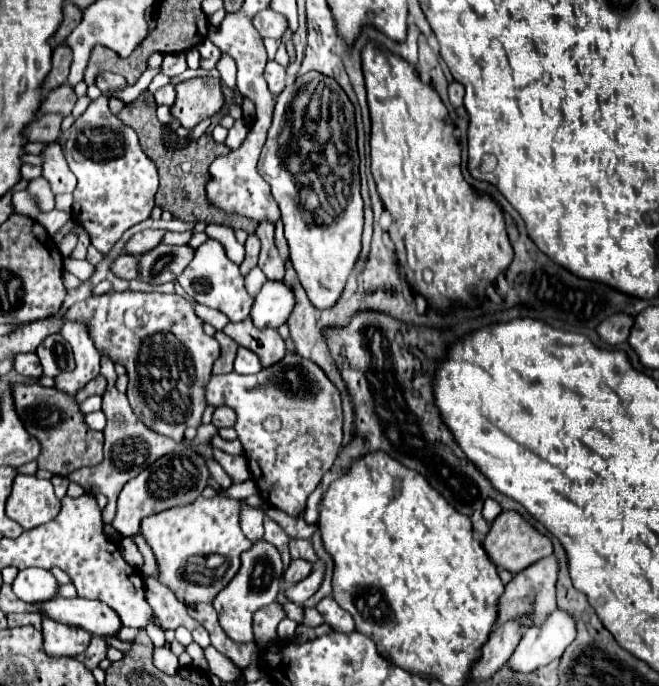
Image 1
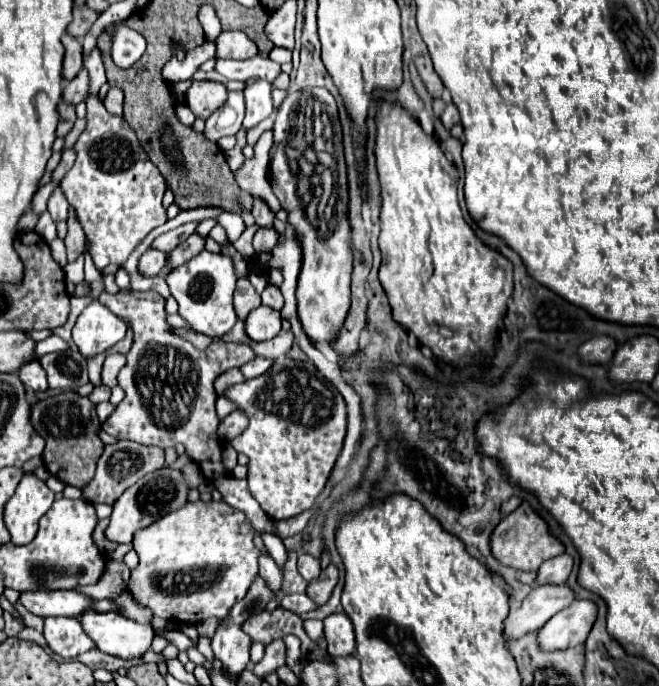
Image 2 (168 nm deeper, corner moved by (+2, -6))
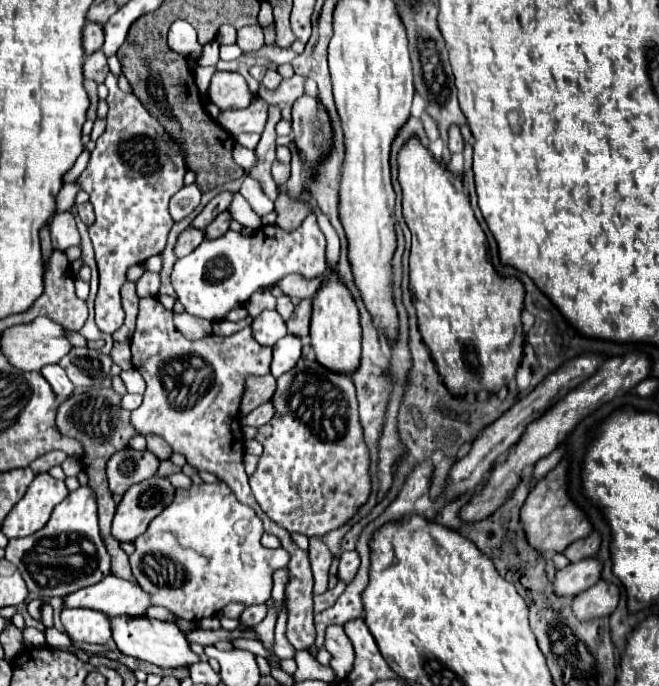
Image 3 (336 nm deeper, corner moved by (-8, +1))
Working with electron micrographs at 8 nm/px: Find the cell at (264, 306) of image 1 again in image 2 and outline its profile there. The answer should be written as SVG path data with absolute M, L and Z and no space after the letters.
M266 305L256 307L246 317L246 333L254 341L266 341L276 337L280 333L280 327L282 327L280 311L268 309Z

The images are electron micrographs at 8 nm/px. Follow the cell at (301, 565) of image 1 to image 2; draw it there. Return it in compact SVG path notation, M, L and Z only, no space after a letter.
M300 553L298 557L298 573L306 579L306 581L312 581L320 575L320 561L314 559L312 555L306 555L306 553Z

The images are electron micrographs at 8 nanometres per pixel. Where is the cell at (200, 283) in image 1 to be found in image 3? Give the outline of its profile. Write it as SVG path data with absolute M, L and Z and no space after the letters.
M310 214L290 232L278 228L278 224L262 226L250 236L228 230L216 240L204 240L198 250L180 258L172 272L172 286L188 314L218 322L232 308L244 306L256 290L276 286L278 278L284 278L286 274L302 274L306 278L320 276L326 270L324 248L326 240L316 214Z

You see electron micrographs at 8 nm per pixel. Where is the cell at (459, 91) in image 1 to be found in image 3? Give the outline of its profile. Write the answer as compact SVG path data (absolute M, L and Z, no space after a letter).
M452 126L452 128L450 128L448 148L450 148L450 154L458 154L458 152L462 152L462 150L464 150L464 140L462 140L462 136L460 136L458 126Z

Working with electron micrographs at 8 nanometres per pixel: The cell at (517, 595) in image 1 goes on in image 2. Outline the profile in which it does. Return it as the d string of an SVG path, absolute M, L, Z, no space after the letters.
M558 555L554 559L548 559L540 565L538 569L538 577L536 577L536 585L564 585L570 571L572 571L574 559L570 555Z

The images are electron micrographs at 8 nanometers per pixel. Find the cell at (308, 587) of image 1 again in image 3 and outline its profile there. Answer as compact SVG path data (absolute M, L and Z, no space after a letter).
M342 552L340 566L338 566L338 578L344 582L350 582L354 574L358 572L358 566L360 566L358 552Z

